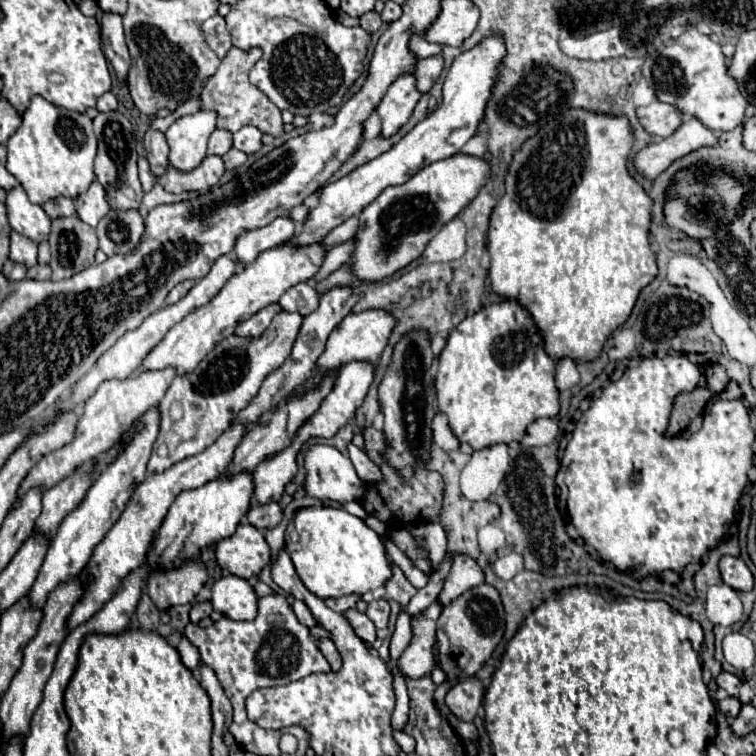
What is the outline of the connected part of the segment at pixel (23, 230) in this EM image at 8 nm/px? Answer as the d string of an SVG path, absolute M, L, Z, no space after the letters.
M16 186L14 190L8 192L6 208L8 208L8 220L10 220L12 230L30 238L34 244L48 240L52 222L46 216L46 212L42 210L42 206L32 204L28 200L22 186Z

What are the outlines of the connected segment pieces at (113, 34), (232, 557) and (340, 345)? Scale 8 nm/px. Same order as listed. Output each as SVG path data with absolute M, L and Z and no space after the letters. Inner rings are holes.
M118 14L102 16L102 44L104 44L104 56L112 64L116 78L126 84L130 70L130 54L122 30L122 16Z
M238 526L238 530L216 544L218 564L244 580L254 578L270 562L270 546L254 526Z
M364 310L358 314L348 314L330 334L328 344L324 354L318 358L318 374L324 372L336 372L340 366L352 362L352 360L366 360L366 362L376 362L386 348L386 342L394 330L398 320L394 314L386 314L386 310Z

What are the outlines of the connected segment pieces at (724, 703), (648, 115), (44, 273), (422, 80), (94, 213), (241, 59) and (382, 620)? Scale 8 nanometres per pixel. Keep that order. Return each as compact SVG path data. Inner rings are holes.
M728 696L728 698L724 698L724 700L718 702L718 708L720 708L720 712L724 712L728 718L736 718L738 712L740 712L740 708L742 708L742 704L740 704L738 698Z
M658 100L650 106L636 108L636 114L642 128L652 136L670 136L682 124L682 114L672 104L664 104Z
M36 264L28 268L28 278L32 280L50 280L50 268L44 264Z
M434 56L434 58L424 58L424 60L418 60L416 64L416 82L418 82L418 92L426 94L430 92L430 88L434 86L434 82L438 80L440 72L442 72L442 56Z
M92 182L90 188L78 196L74 200L76 204L76 212L78 212L78 218L82 218L82 222L86 222L88 226L96 228L96 224L108 214L108 202L106 202L106 194L104 194L104 188L98 184L98 182Z
M232 48L226 58L220 62L218 70L214 76L208 78L204 90L202 90L202 110L214 110L218 114L218 122L216 128L228 130L228 132L238 132L242 126L256 126L258 130L262 130L262 134L270 134L270 136L282 136L282 118L280 118L280 110L278 106L274 106L270 102L270 98L266 98L266 94L262 94L262 90L258 90L256 86L250 84L248 80L248 72L256 62L256 54L262 54L262 50L252 48L248 52Z
M372 600L368 604L366 614L376 624L376 628L386 628L388 626L388 616L390 616L390 604L386 600Z

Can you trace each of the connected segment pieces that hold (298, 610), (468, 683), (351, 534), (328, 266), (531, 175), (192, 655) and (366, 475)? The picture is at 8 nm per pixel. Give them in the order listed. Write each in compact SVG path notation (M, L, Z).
M294 598L294 600L290 600L290 604L292 604L292 610L294 610L296 618L298 618L304 626L314 626L314 624L316 624L316 620L312 618L308 606L306 606L302 600L296 600L296 598Z
M474 676L458 682L454 688L450 688L450 692L446 694L446 706L452 710L452 714L460 720L470 722L480 704L482 704L482 696L484 696L484 686L482 682Z
M300 508L286 528L286 552L290 554L304 586L318 598L364 594L390 580L392 564L380 536L370 530L364 520L342 508Z
M354 238L338 244L338 246L334 246L334 250L330 250L330 252L326 254L326 260L324 260L320 272L314 276L312 282L320 282L320 280L326 278L330 272L334 272L336 268L344 266L344 264L352 258L352 252L354 252Z
M586 110L562 112L552 122L542 126L538 130L538 136L526 140L522 150L514 154L514 160L512 160L512 164L508 168L508 176L506 176L506 194L500 198L500 202L496 204L496 208L490 216L486 248L490 254L492 290L500 298L514 298L518 304L522 304L522 306L526 306L526 310L530 310L530 316L534 318L534 322L538 322L538 330L542 330L542 338L546 338L546 354L550 354L550 358L554 358L554 360L562 360L562 358L572 358L574 362L596 360L600 356L602 346L608 340L608 336L628 320L640 290L644 286L648 286L658 274L656 256L652 254L650 242L648 242L652 200L646 196L642 186L626 170L626 160L628 160L632 142L634 142L634 138L630 134L628 118L594 114L594 112L586 112Z
M182 638L182 640L180 640L178 652L180 652L182 662L184 662L190 670L196 670L196 668L200 666L200 654L198 654L198 648L196 648L188 638Z
M350 444L348 446L348 456L350 456L360 480L364 480L364 482L382 482L380 466L376 462L372 462L360 448Z

